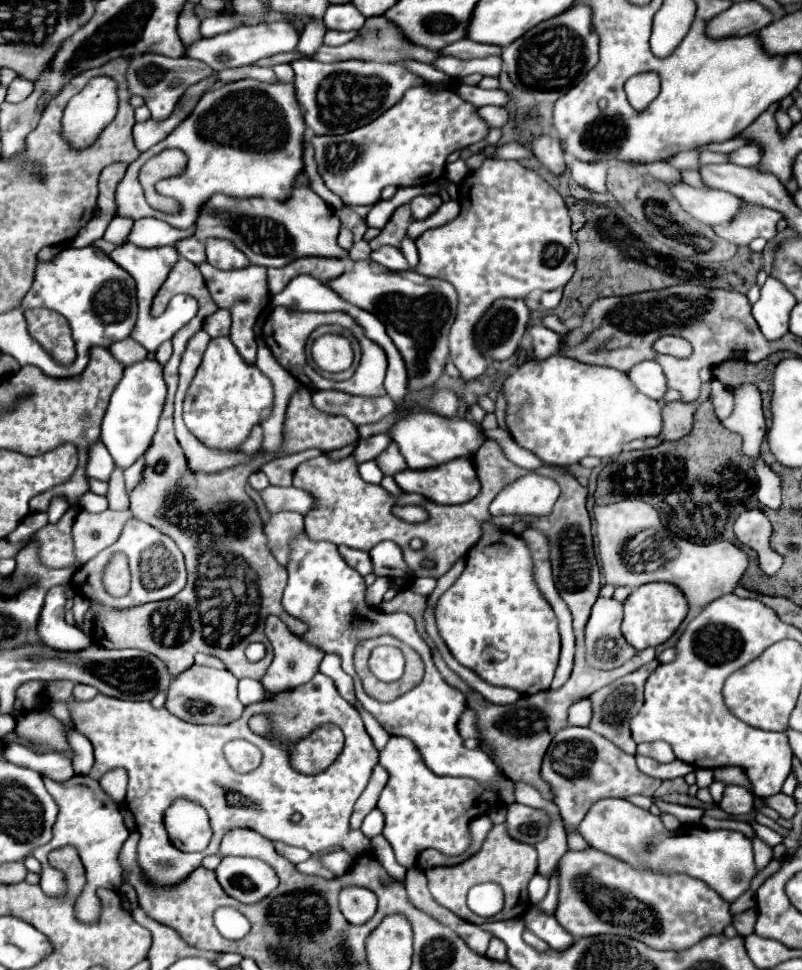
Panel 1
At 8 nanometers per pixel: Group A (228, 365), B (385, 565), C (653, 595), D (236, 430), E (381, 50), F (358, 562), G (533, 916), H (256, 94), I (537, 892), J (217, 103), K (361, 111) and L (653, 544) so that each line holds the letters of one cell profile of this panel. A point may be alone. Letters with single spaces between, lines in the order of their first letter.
A D
B
C
E
F
G
H J
I
K
L

